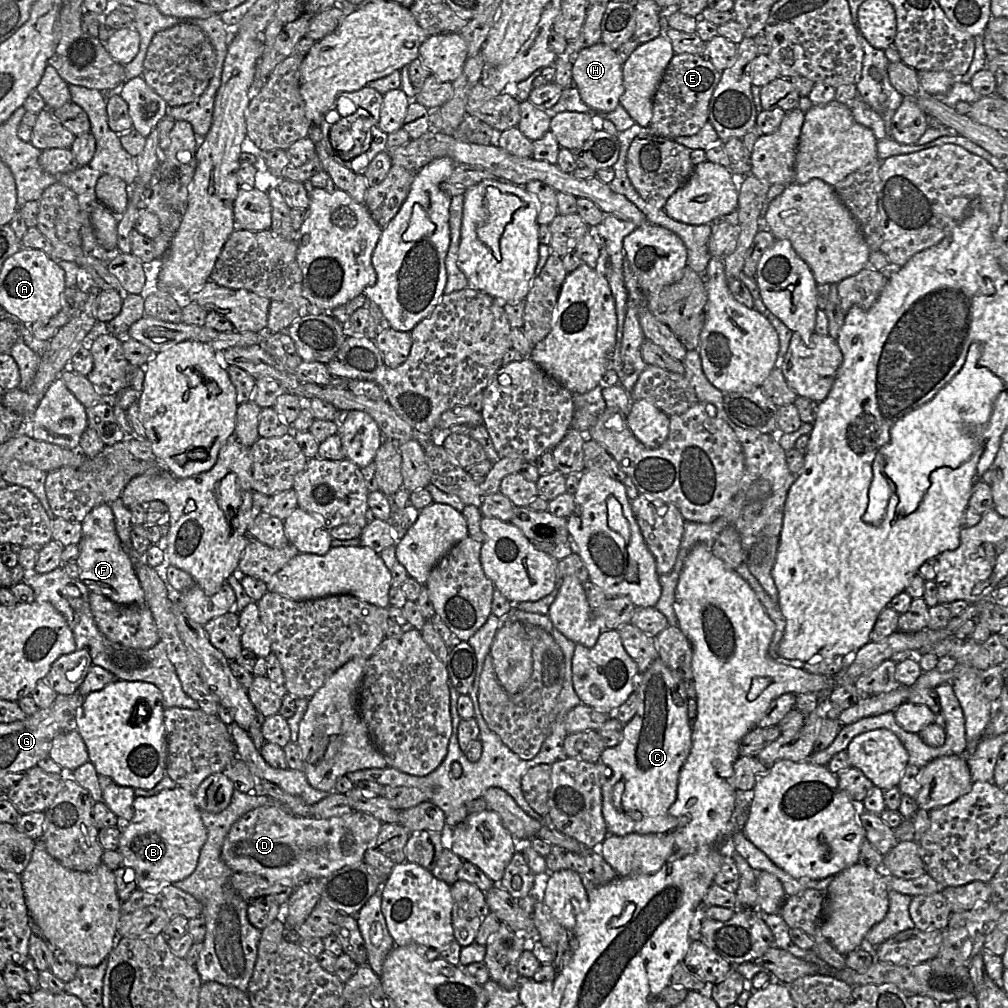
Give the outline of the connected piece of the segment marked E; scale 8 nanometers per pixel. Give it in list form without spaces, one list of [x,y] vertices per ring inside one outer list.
[[[675,54],[654,95],[649,127],[666,138],[697,134],[708,121],[709,103],[720,77],[721,72],[703,55]]]

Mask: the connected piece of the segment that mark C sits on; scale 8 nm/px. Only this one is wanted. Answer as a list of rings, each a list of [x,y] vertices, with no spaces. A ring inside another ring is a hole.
[[[660,658],[651,663],[648,669],[640,673],[636,681],[638,706],[633,718],[624,725],[620,743],[605,748],[600,761],[611,769],[611,776],[602,784],[602,816],[608,835],[625,836],[631,833],[641,835],[672,832],[687,824],[688,818],[675,818],[669,809],[676,800],[678,777],[691,750],[691,728],[687,716],[688,697],[684,681],[671,672]]]

